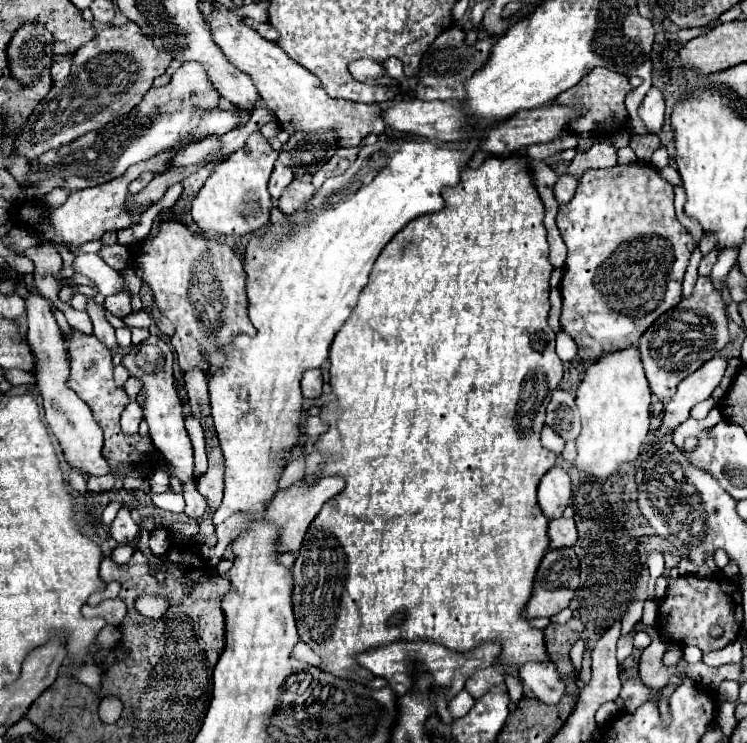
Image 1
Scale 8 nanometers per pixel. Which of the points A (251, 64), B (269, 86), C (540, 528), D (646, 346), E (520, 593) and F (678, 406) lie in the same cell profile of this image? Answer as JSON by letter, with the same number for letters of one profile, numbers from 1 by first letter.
{"A":1,"B":1,"C":2,"D":3,"E":2,"F":4}

